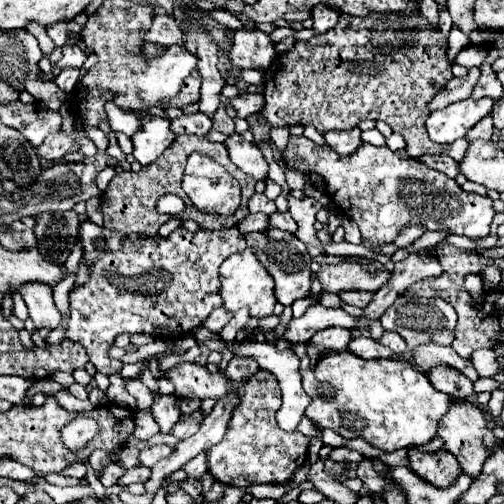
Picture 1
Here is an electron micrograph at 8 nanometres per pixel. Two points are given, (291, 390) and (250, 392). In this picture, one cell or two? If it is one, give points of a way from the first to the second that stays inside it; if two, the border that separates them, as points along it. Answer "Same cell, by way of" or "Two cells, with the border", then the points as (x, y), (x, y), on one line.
Two cells, with the border (259, 369), (269, 370), (274, 374), (275, 379), (278, 379), (282, 399), (281, 408), (275, 417), (278, 426), (283, 431), (297, 431)

